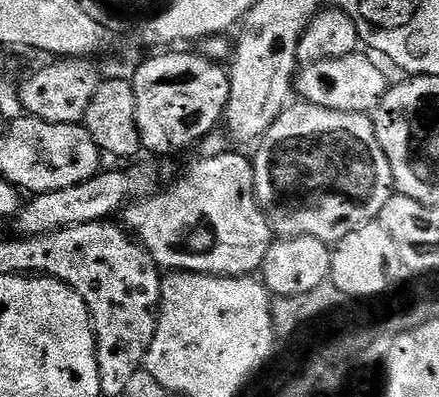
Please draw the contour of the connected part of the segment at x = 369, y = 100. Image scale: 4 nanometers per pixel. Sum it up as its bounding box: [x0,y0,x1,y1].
[296,53,392,115]

